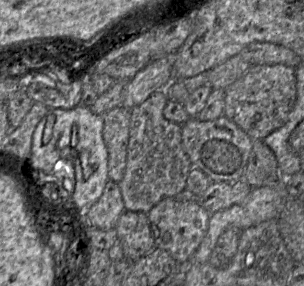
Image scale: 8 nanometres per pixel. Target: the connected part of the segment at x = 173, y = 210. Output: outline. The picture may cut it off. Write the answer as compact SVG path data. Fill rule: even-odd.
M168 197L147 213L156 248L168 252L178 264L189 264L208 229L210 213L196 201Z

